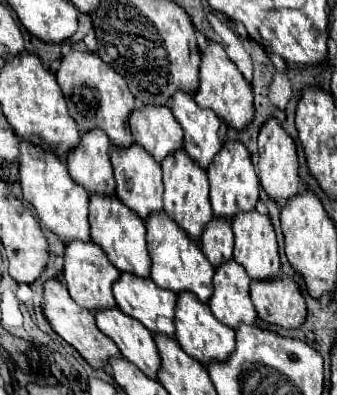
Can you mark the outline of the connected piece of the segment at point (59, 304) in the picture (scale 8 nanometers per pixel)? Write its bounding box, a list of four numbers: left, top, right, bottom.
[43,280,119,368]

